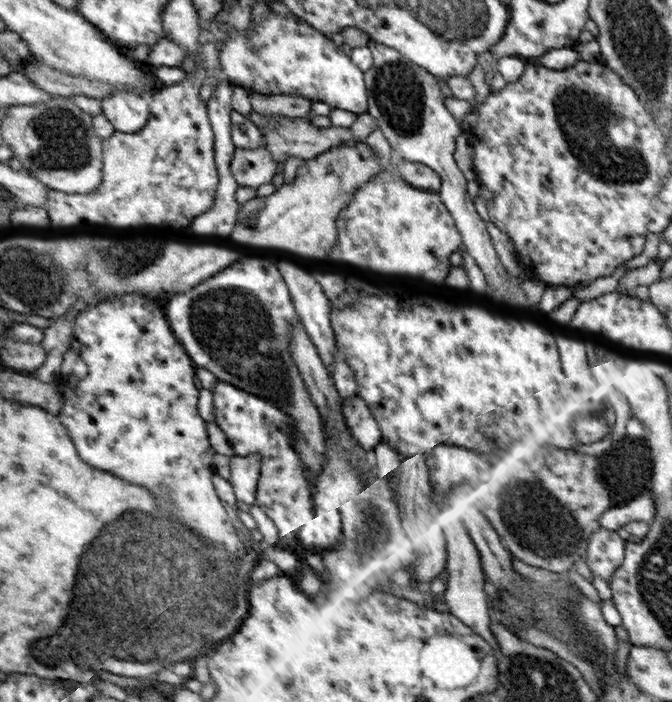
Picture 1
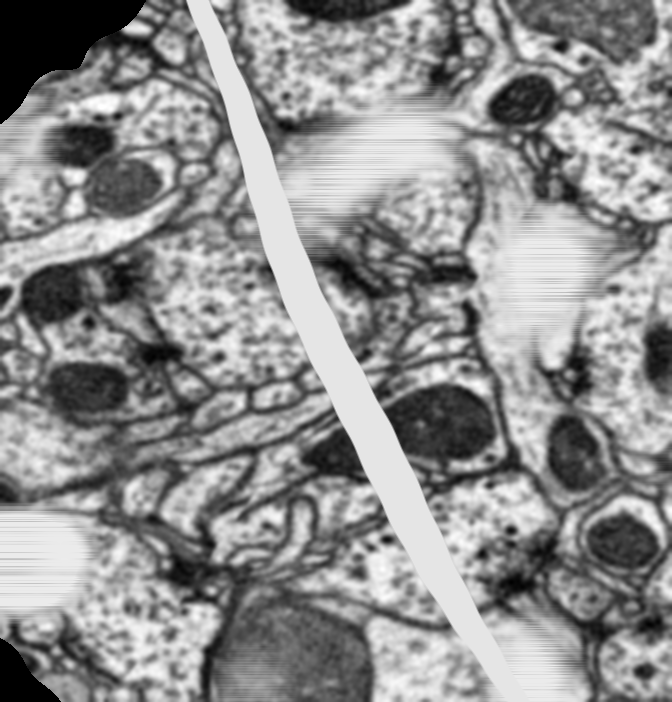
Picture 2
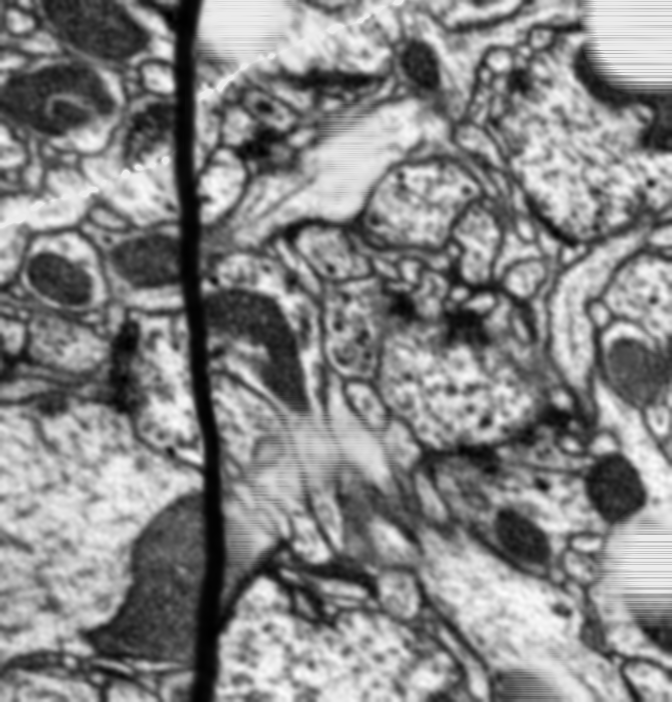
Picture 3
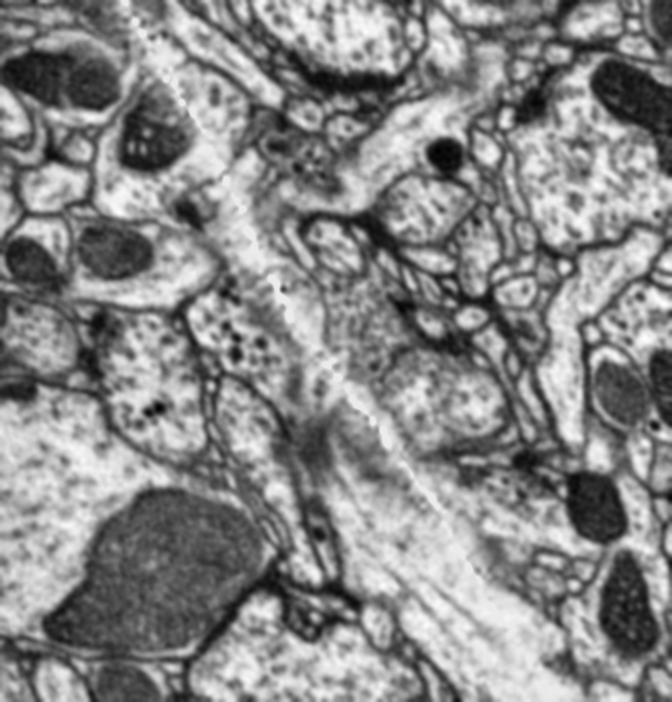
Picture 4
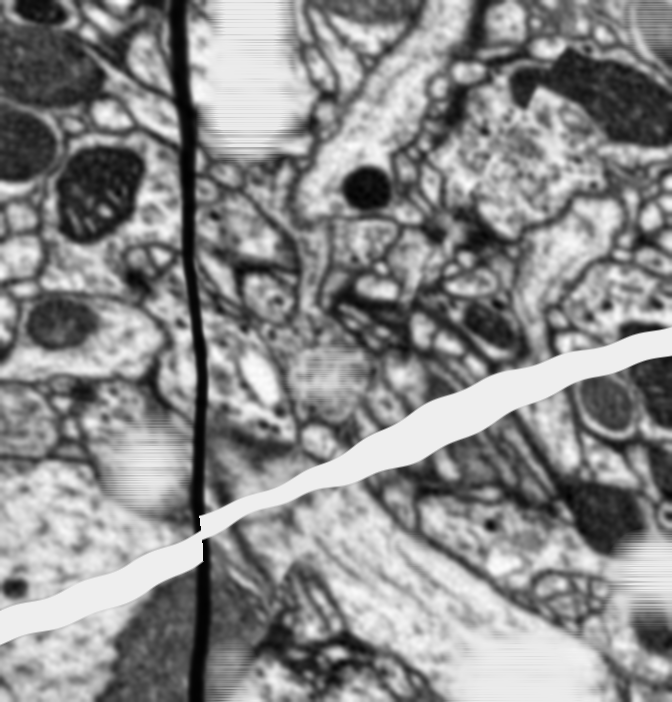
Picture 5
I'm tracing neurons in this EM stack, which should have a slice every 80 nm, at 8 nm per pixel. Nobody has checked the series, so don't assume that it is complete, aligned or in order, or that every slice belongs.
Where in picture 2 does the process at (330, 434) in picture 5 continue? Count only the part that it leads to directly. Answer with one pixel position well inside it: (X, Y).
(273, 395)

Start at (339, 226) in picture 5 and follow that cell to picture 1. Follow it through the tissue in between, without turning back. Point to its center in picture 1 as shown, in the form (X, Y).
(393, 249)

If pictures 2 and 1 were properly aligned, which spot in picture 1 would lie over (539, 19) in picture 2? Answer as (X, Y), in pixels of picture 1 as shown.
(444, 24)

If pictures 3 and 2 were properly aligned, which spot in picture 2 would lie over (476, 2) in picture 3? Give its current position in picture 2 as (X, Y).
(530, 19)

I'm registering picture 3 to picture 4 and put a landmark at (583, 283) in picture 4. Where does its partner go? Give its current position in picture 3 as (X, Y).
(588, 262)

